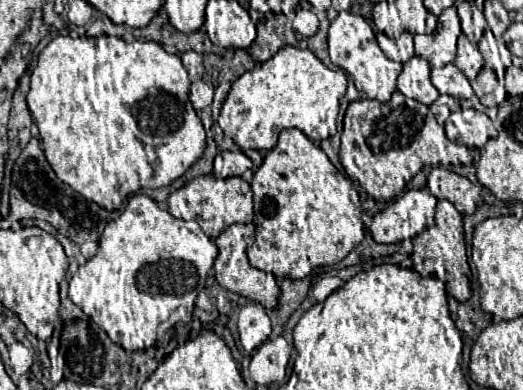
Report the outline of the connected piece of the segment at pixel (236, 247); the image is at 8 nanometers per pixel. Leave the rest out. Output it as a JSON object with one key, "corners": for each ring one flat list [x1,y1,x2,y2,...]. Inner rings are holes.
{"corners":[[252,223,233,224,225,232,221,232,217,236,217,240,215,240,217,248,219,248,219,256,217,256,215,266,213,266,215,268,215,280,223,288,227,288,227,290,231,290,235,294,241,294,241,296,245,296,245,298,249,298,253,302,259,302,265,308,275,308,277,306,277,298,279,298,279,286,277,286,275,276,253,268,249,264,247,252,245,252,248,247,252,246,254,241,255,226]]}

